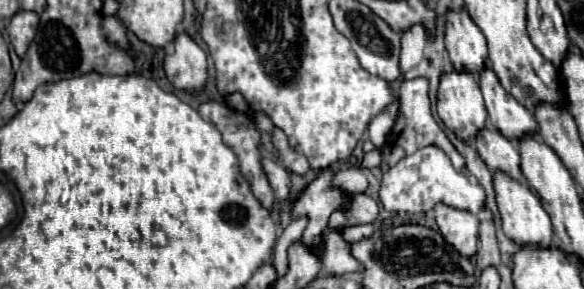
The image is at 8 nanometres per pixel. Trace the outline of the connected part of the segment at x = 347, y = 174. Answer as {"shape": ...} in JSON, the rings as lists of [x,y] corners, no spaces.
{"shape":[[[349,167],[349,169],[341,169],[335,175],[333,185],[341,187],[345,193],[365,193],[367,179],[359,167]]]}

